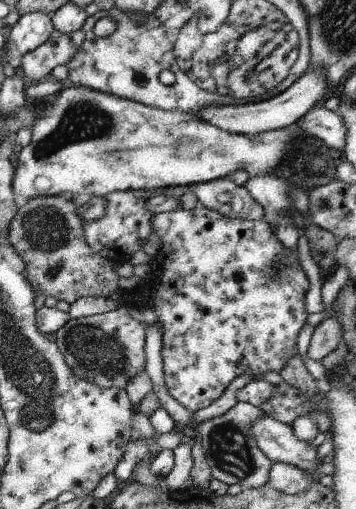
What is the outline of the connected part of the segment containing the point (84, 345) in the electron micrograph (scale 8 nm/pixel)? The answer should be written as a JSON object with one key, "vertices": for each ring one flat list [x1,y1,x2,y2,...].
{"vertices":[[122,310,68,319,55,332,56,346,66,366,82,380,101,389,123,389,130,377,136,376,145,365,145,328]]}

